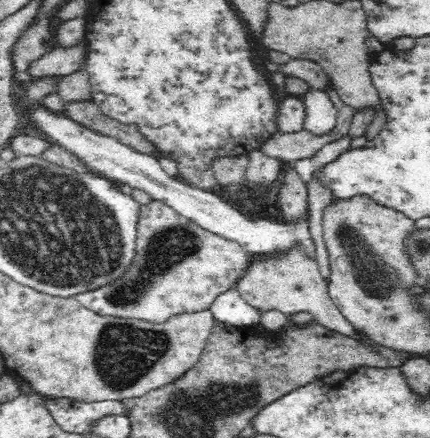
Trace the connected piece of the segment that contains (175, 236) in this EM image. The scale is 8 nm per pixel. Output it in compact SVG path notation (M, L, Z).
M152 200L141 206L139 236L137 236L137 260L135 262L137 262L137 266L133 266L131 274L125 274L121 280L111 282L109 286L75 295L75 301L81 307L101 316L163 322L173 314L201 312L208 309L219 294L233 288L252 264L248 254L236 242L207 232L159 200Z

